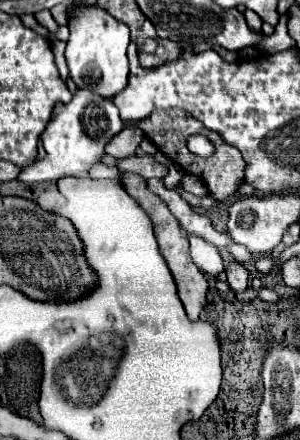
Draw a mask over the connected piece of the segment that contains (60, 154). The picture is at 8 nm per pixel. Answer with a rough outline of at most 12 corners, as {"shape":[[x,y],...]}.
{"shape":[[78,88],[56,110],[46,156],[22,168],[36,184],[86,176],[124,126],[112,100]]}

